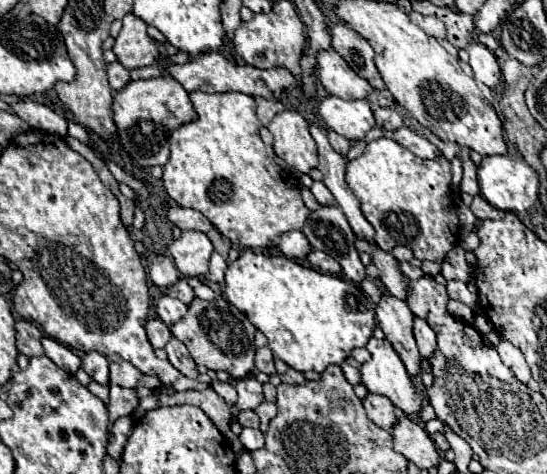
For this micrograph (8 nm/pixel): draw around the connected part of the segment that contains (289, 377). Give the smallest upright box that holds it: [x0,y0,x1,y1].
[275,359,307,385]

